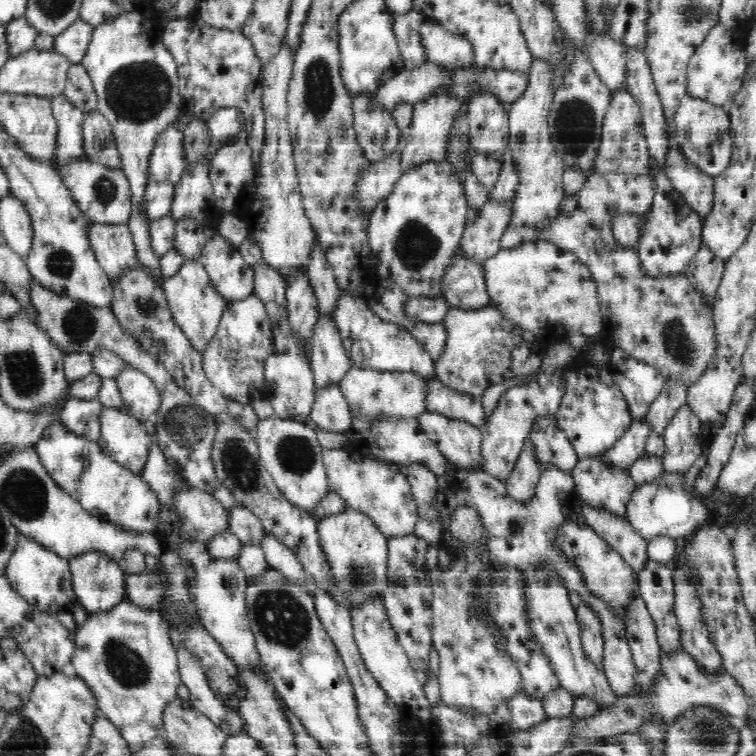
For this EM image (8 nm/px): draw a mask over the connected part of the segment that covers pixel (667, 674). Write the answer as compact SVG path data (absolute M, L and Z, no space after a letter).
M681 646L670 656L660 650L660 673L656 682L652 684L652 690L640 692L640 694L635 692L628 696L618 695L617 702L614 702L610 708L600 709L594 717L578 720L571 728L570 739L577 736L577 738L598 740L612 734L637 732L646 724L646 720L656 720L656 718L670 724L693 706L710 706L727 713L734 721L741 722L750 716L751 711L749 696L723 668L718 674L712 676L705 672L689 654L686 654Z

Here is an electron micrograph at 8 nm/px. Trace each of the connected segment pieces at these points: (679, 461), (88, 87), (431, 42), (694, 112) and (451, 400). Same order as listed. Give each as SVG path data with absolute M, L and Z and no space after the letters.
M684 404L678 408L663 435L666 452L662 456L662 465L666 473L682 475L690 470L702 453L702 445L698 441L700 431L701 422L689 406Z
M81 63L69 68L63 96L86 114L97 110L98 98L93 82Z
M429 20L420 26L419 34L426 62L456 70L476 65L474 46L468 39L451 34Z
M686 96L675 110L673 136L674 144L681 150L686 161L707 176L718 177L728 168L734 146L728 108Z
M435 377L425 380L425 389L426 410L469 422L478 428L484 426L486 414L480 397L472 400L469 394L446 389Z

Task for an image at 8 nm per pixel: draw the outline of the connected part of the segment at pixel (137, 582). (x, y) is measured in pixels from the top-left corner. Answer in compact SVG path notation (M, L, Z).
M164 571L152 575L148 573L143 573L142 575L130 574L125 576L125 598L130 602L133 602L136 606L140 608L147 608L148 610L158 611L158 602L162 599L162 583L166 580L164 577L166 574Z

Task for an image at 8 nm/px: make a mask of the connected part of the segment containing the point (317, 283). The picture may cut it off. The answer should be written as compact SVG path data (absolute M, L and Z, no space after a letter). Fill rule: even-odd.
M316 236L307 271L312 290L317 298L319 314L329 316L329 319L333 320L332 314L336 310L336 300L340 296L341 288L338 286L334 271L327 264Z

